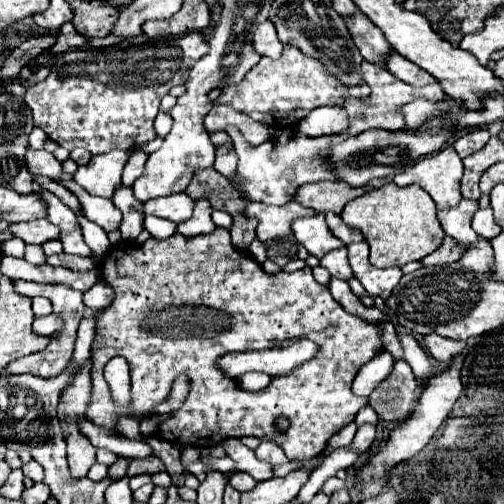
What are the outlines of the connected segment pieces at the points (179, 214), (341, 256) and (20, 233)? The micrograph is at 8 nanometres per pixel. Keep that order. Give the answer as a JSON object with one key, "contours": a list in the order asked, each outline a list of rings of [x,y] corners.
{"contours":[[[[176,193],[170,197],[160,197],[160,199],[144,203],[146,215],[164,217],[174,223],[188,221],[192,217],[192,209],[194,209],[194,201],[186,193]]],[[[346,247],[330,251],[328,255],[324,255],[320,259],[320,265],[326,267],[332,273],[332,277],[336,277],[336,279],[348,281],[348,279],[354,277],[352,269],[350,269],[350,263],[348,263],[348,251],[346,251]]],[[[38,219],[32,223],[12,223],[10,233],[22,239],[24,243],[32,243],[32,245],[42,245],[44,241],[60,237],[60,229],[48,223],[48,219]]]]}

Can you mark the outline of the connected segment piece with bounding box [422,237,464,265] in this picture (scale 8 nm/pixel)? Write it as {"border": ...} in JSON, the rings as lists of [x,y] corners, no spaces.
{"border":[[[446,237],[444,243],[434,253],[430,253],[422,263],[424,265],[448,265],[448,263],[458,261],[462,253],[464,253],[464,247],[456,243],[452,237]]]}

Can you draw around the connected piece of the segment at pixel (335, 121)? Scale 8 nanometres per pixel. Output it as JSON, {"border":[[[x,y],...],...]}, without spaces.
{"border":[[[338,103],[316,107],[310,115],[306,115],[298,123],[298,131],[302,135],[308,135],[308,137],[342,133],[346,129],[348,129],[348,113]]]}

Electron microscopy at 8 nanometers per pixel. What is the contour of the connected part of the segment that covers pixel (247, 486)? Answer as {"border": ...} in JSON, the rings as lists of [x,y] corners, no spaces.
{"border":[[[236,473],[236,475],[232,475],[232,479],[228,481],[236,491],[250,491],[254,485],[256,485],[256,481],[248,475],[248,473]]]}

